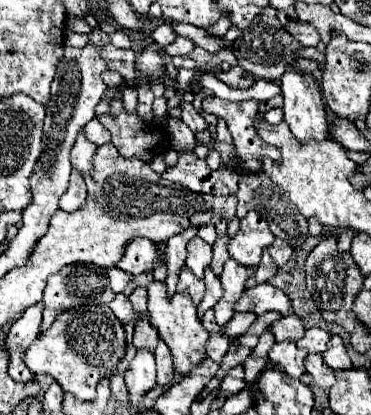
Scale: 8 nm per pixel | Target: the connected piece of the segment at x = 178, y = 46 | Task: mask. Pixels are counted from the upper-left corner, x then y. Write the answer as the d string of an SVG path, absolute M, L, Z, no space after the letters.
M176 37L176 41L174 41L172 45L168 45L164 51L166 51L170 57L174 57L174 55L188 55L192 49L194 49L194 47L190 47L184 37Z

